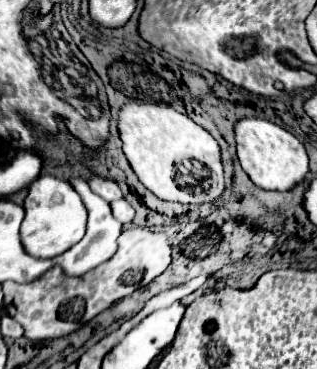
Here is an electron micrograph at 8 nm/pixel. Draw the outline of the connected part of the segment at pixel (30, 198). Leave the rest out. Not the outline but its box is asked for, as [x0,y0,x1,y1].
[21,175,87,259]

